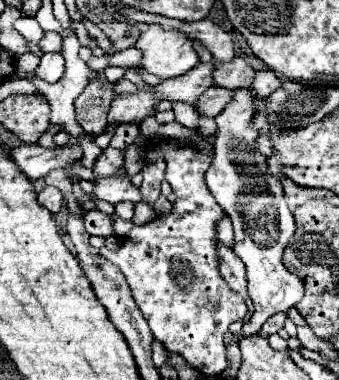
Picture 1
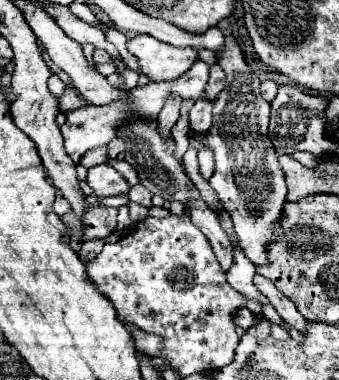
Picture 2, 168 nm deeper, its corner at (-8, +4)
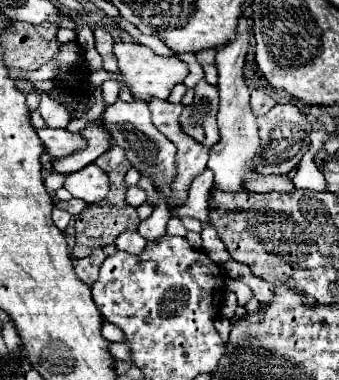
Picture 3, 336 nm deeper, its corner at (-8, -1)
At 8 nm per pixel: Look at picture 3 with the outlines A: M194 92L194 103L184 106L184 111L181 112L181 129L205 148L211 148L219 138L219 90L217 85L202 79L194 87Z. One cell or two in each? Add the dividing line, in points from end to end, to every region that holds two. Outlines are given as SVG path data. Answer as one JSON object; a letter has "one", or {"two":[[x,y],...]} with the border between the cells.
{"A":"one"}

